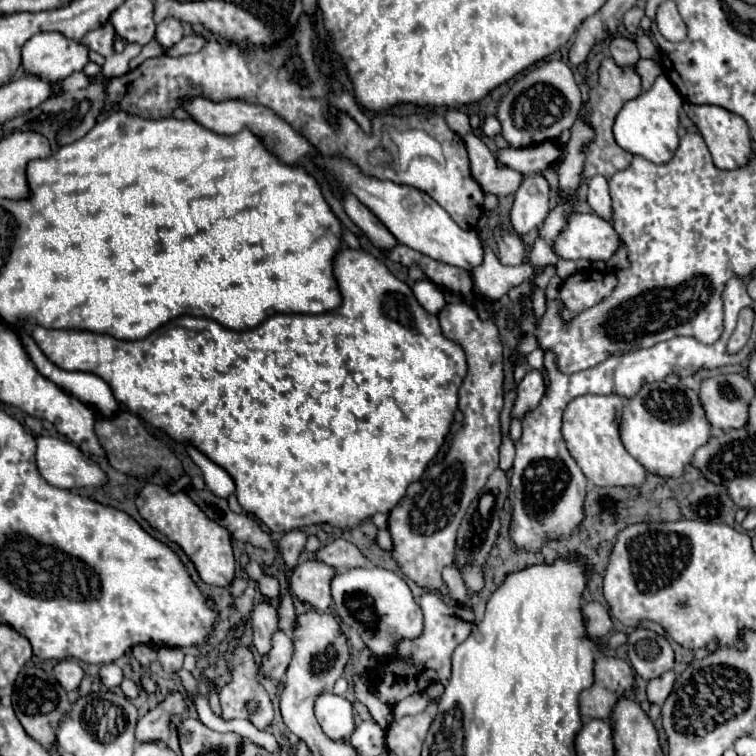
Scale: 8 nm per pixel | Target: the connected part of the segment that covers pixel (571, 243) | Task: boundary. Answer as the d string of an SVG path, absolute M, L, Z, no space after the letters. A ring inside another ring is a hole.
M572 212L566 228L554 242L554 252L566 260L610 260L624 246L614 226L596 216Z

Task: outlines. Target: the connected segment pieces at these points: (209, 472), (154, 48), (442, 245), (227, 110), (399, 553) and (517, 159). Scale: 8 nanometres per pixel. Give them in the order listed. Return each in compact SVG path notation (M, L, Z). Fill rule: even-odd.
M186 444L186 452L188 452L188 456L194 460L194 464L202 470L206 488L208 488L210 492L214 492L214 494L220 496L220 498L228 498L228 496L236 490L236 484L234 484L232 476L230 476L222 466L218 466L216 462L212 462L208 456L204 456L204 454L202 454L198 448L194 448L192 444Z
M156 40L154 42L150 42L150 44L146 44L144 48L142 48L142 52L136 56L136 58L132 58L130 60L130 70L134 70L134 68L138 68L144 60L148 60L148 58L156 58L156 56L162 56L166 52L166 48L162 48Z
M318 158L316 164L324 168L330 174L330 178L338 182L342 190L356 194L358 200L380 218L380 222L392 232L392 236L400 244L410 246L430 256L432 260L458 266L464 270L472 270L482 264L484 248L480 236L474 230L462 230L426 192L410 186L394 184L390 180L368 178L346 158Z
M192 96L192 98L182 100L182 108L190 114L192 120L196 120L198 124L202 124L204 128L208 128L216 134L238 134L244 128L252 130L254 134L262 136L266 146L286 164L296 164L300 158L308 156L310 150L312 150L308 140L302 138L300 134L296 134L288 122L284 122L272 110L266 110L264 106L258 106L258 104L248 104L248 102L242 102L242 100L212 102L206 96Z
M466 302L446 304L438 312L438 320L440 320L442 332L464 348L466 360L468 360L468 376L464 378L464 384L460 388L460 400L458 400L458 408L464 412L464 426L460 432L456 432L454 442L452 442L448 454L444 456L444 460L432 464L418 482L408 486L406 496L388 514L388 530L390 530L392 542L394 542L390 556L400 566L400 570L412 582L416 582L420 588L440 592L442 596L446 596L448 586L442 580L442 568L448 566L454 558L454 534L466 514L466 508L470 506L470 502L474 498L478 498L480 490L486 484L486 478L498 468L498 450L500 450L500 440L502 440L500 412L504 406L504 390L502 390L504 370L502 370L502 344L500 344L498 328L494 322L480 320L476 310L470 308Z
M542 142L520 150L502 148L502 150L496 150L496 156L500 164L528 176L554 166L562 158L562 148L556 142Z

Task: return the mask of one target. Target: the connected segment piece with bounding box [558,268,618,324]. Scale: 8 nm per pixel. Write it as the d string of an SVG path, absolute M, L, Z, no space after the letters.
M580 270L568 276L560 288L560 318L564 324L572 322L580 312L596 306L604 298L612 294L618 280L612 272L598 272L598 270Z

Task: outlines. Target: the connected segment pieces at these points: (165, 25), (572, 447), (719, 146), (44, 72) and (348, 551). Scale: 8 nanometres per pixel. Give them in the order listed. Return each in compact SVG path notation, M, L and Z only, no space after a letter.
M166 18L156 26L156 40L162 46L170 48L170 46L178 44L180 38L182 38L182 24L178 20L174 20L174 18Z
M580 396L564 412L562 434L572 458L580 470L596 486L642 486L646 482L646 470L624 448L620 438L620 418L624 400L620 396Z
M684 102L684 112L688 114L688 118L698 126L704 142L708 144L708 150L712 154L712 160L718 168L722 170L734 170L738 166L744 166L752 154L752 148L750 148L750 132L748 132L748 126L746 126L746 120L734 112L728 112L726 108L720 108L720 106L710 106L710 104L702 104L702 106L696 106L696 104L690 104L690 102Z
M42 32L22 48L22 64L30 74L38 74L48 82L58 82L80 72L88 62L88 46L68 40L60 32Z
M336 538L334 542L326 544L322 550L316 554L318 560L334 566L336 570L350 570L350 568L364 568L368 558L354 546L352 542L344 538Z

